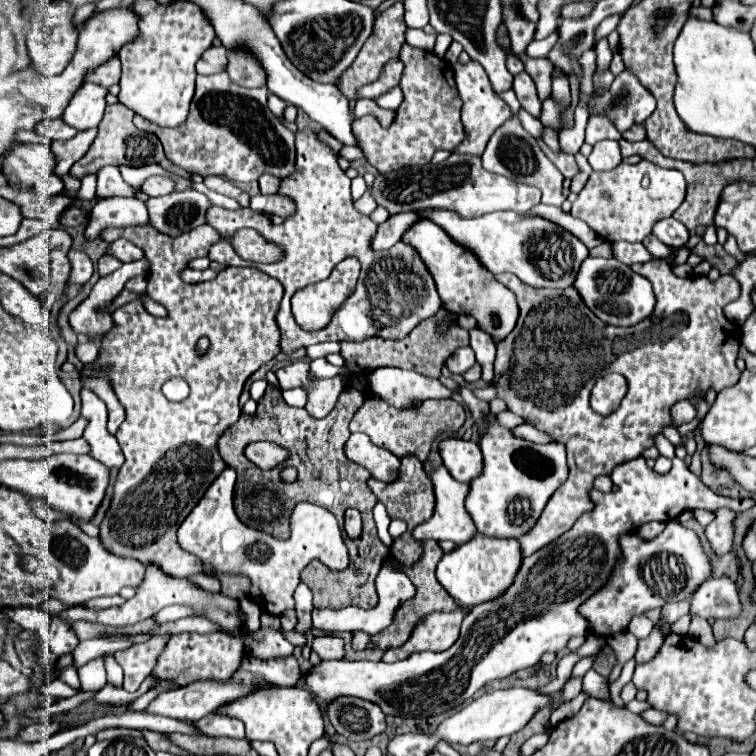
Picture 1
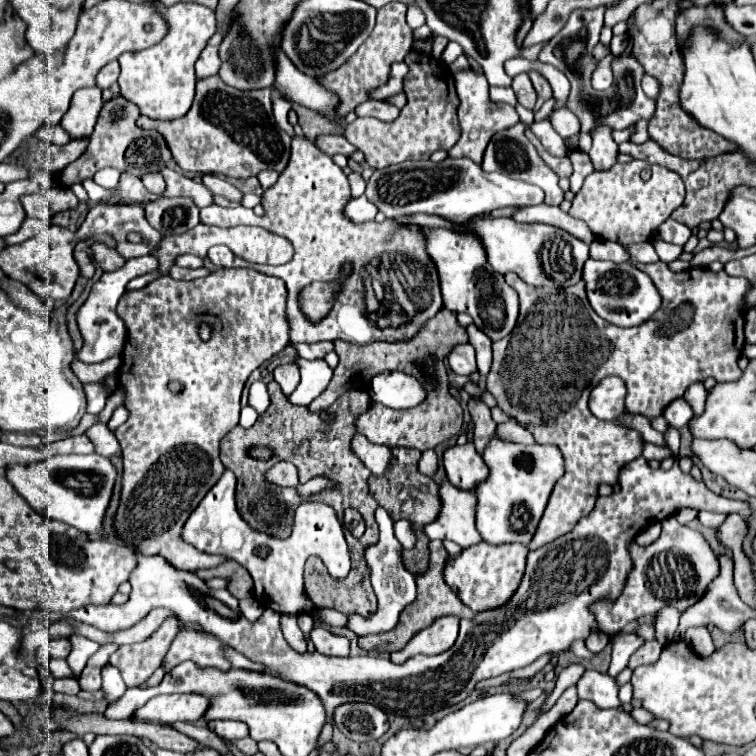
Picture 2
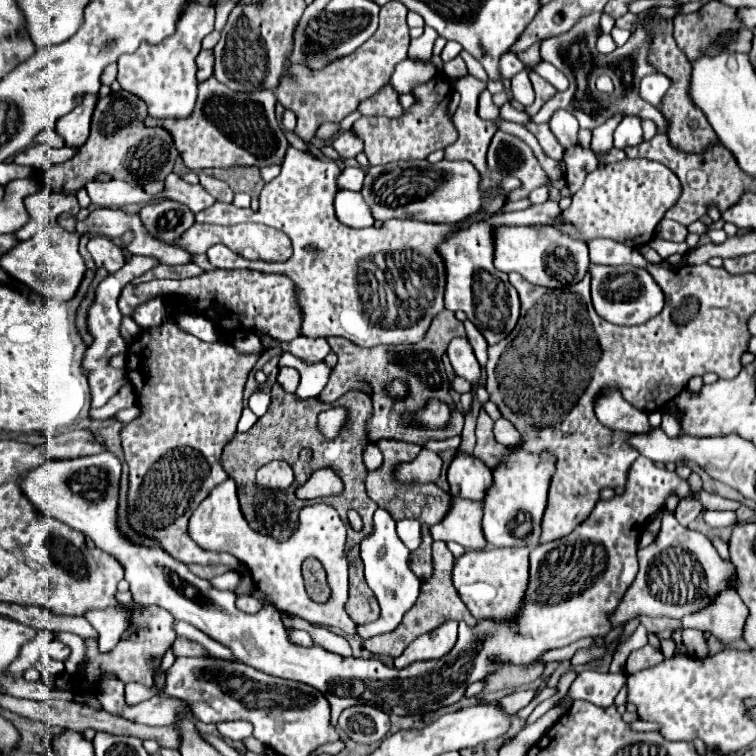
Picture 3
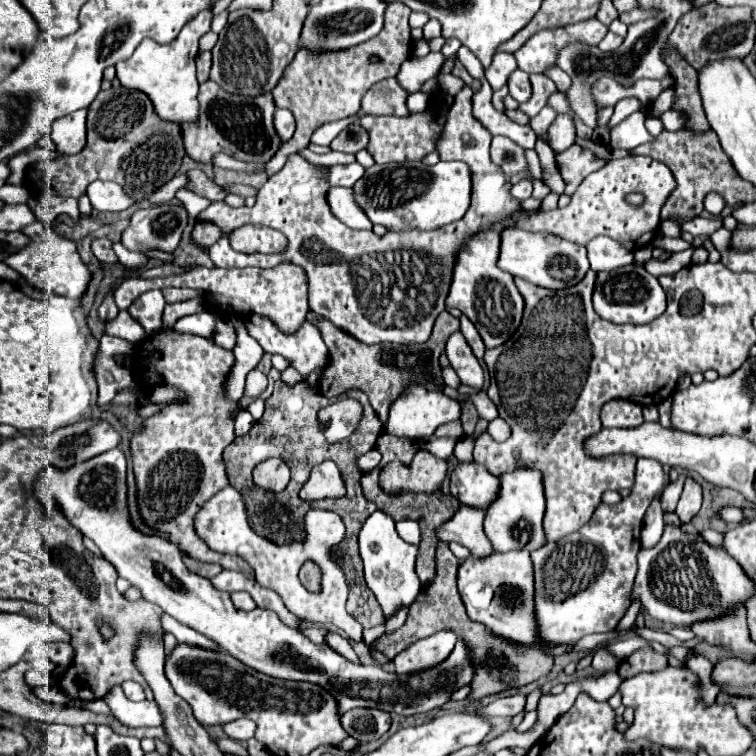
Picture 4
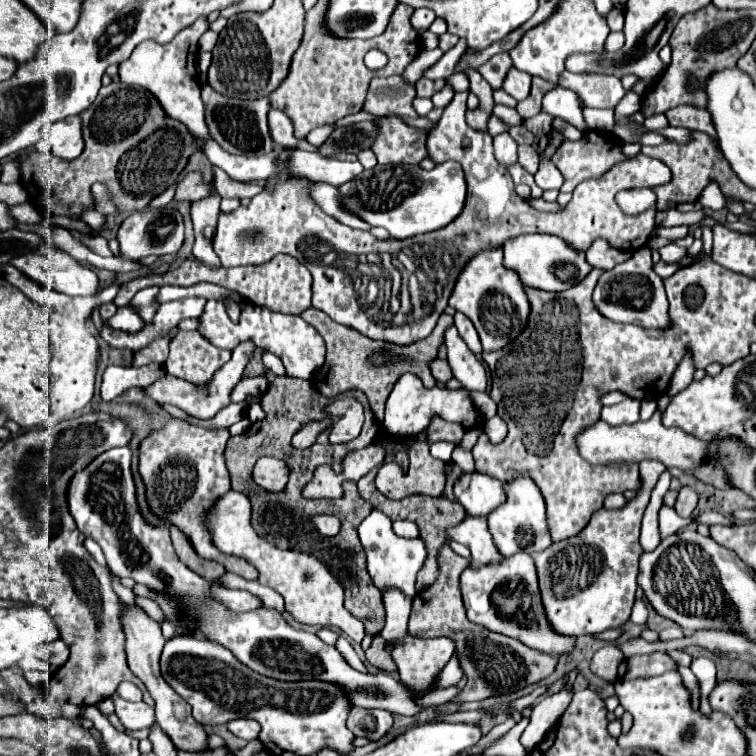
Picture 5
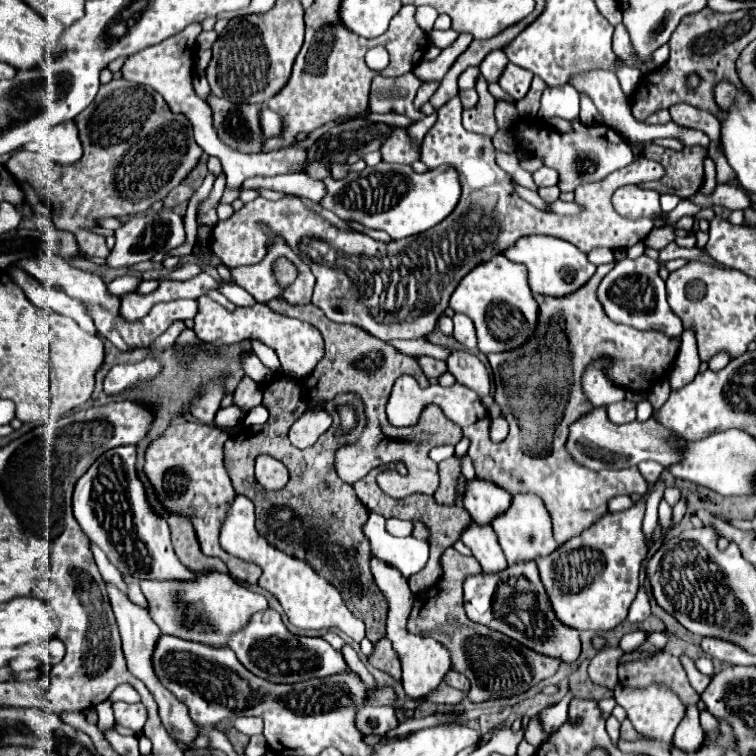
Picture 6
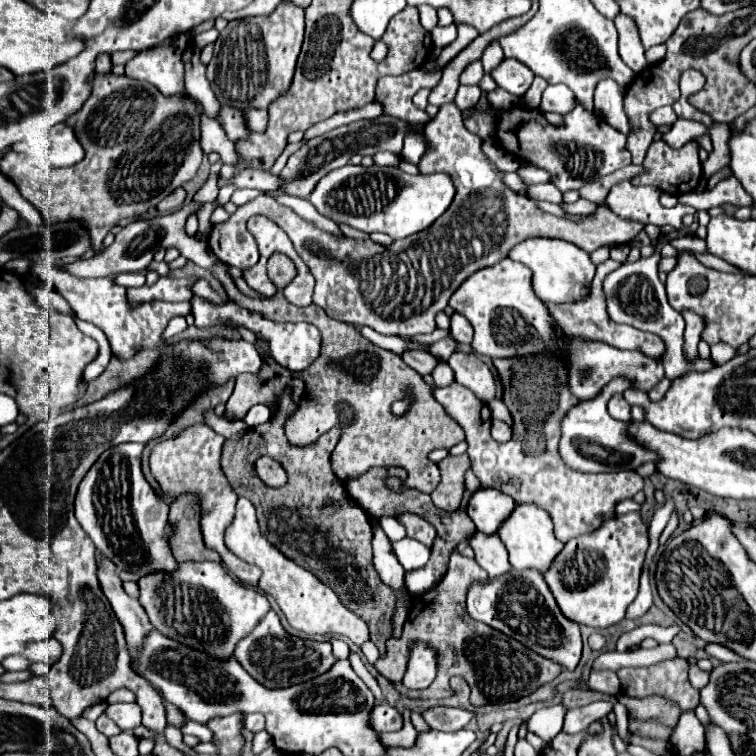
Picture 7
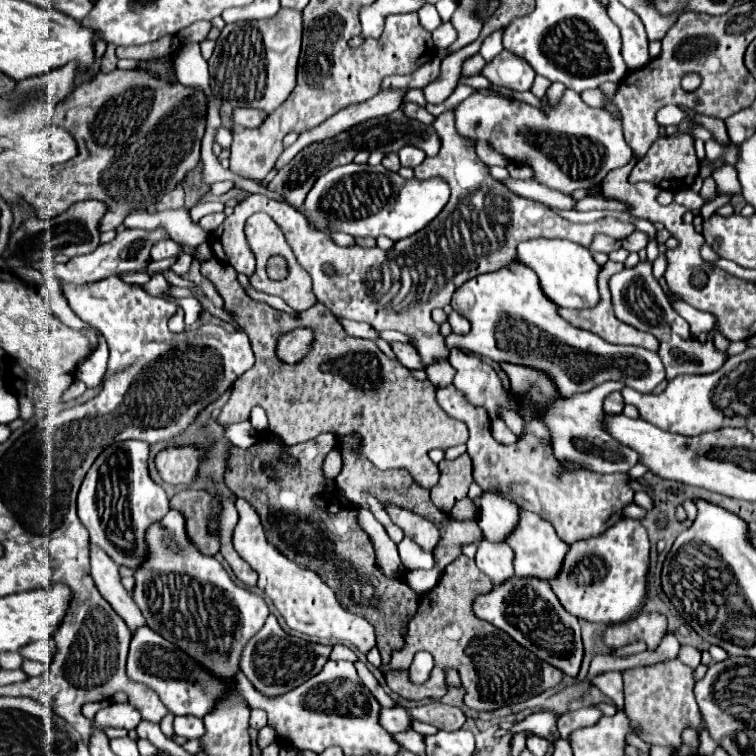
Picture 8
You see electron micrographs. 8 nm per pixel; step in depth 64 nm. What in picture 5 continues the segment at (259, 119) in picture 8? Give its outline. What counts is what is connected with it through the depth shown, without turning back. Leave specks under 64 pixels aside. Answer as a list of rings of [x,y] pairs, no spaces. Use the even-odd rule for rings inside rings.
[[[272,108],[270,116],[268,116],[268,124],[270,124],[270,134],[278,146],[282,146],[282,148],[298,147],[302,150],[317,152],[317,147],[306,142],[306,140],[298,140],[294,137],[292,120],[282,110]]]

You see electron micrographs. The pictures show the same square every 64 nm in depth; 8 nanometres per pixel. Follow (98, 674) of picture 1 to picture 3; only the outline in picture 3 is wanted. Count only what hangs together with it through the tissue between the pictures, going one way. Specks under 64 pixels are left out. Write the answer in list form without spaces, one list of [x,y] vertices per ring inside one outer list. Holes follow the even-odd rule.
[[[100,452],[94,456],[82,456],[82,458],[72,458],[72,460],[46,460],[42,466],[18,476],[20,490],[40,512],[44,512],[50,518],[62,520],[64,524],[68,524],[70,528],[74,528],[78,532],[84,532],[88,538],[94,540],[94,544],[98,548],[104,548],[106,552],[114,554],[126,570],[124,578],[128,580],[130,590],[132,590],[132,608],[128,608],[128,606],[118,608],[116,606],[116,608],[106,608],[106,610],[88,610],[84,614],[84,618],[100,634],[100,652],[110,652],[118,644],[122,632],[126,632],[126,628],[130,626],[130,616],[134,610],[148,608],[148,606],[160,606],[160,608],[168,610],[176,620],[184,620],[184,622],[196,626],[198,630],[202,630],[204,634],[208,634],[212,640],[228,646],[240,662],[244,662],[244,664],[248,664],[260,672],[272,674],[278,678],[286,678],[286,680],[294,680],[294,682],[302,682],[302,684],[308,684],[308,686],[320,690],[330,704],[330,722],[332,724],[336,724],[338,714],[344,708],[356,706],[356,704],[376,706],[376,708],[384,710],[386,714],[398,714],[398,716],[426,714],[430,710],[438,710],[442,706],[450,706],[450,704],[462,700],[468,684],[472,684],[476,680],[484,680],[486,676],[490,676],[492,670],[498,670],[496,664],[524,666],[524,664],[534,662],[538,656],[542,656],[544,652],[548,652],[552,648],[568,646],[568,644],[572,644],[580,638],[586,638],[586,636],[606,636],[610,632],[608,614],[620,604],[624,592],[628,590],[628,586],[632,584],[632,580],[636,578],[636,572],[638,572],[636,550],[638,550],[640,532],[646,528],[650,518],[654,518],[658,512],[664,510],[668,496],[676,494],[680,500],[692,496],[688,480],[680,478],[676,472],[670,472],[666,468],[658,468],[652,460],[648,460],[644,456],[638,456],[630,468],[630,472],[634,472],[634,478],[628,478],[628,484],[626,484],[626,490],[622,496],[614,496],[610,500],[598,500],[598,504],[592,510],[592,514],[588,516],[588,520],[578,524],[572,534],[568,534],[556,542],[540,544],[540,546],[530,550],[528,592],[524,594],[524,608],[520,608],[520,616],[516,616],[516,620],[478,620],[476,628],[460,622],[458,642],[446,656],[442,656],[438,660],[418,660],[418,664],[408,664],[406,668],[398,670],[398,668],[388,666],[376,658],[354,658],[354,656],[342,658],[342,656],[336,656],[332,652],[326,652],[320,646],[312,646],[312,648],[294,646],[288,640],[286,628],[280,620],[280,612],[276,612],[272,606],[264,606],[258,614],[244,614],[234,604],[234,592],[222,592],[222,590],[212,588],[208,580],[194,576],[188,570],[188,566],[174,560],[162,548],[142,548],[142,546],[136,546],[130,540],[126,540],[118,532],[118,528],[114,526],[120,470],[122,470],[122,464],[112,452]],[[700,490],[696,494],[696,498],[700,500],[702,508],[704,510],[738,510],[742,504],[740,502],[732,502],[732,500],[726,500],[726,498],[720,498],[716,494],[710,494],[706,490]]]

